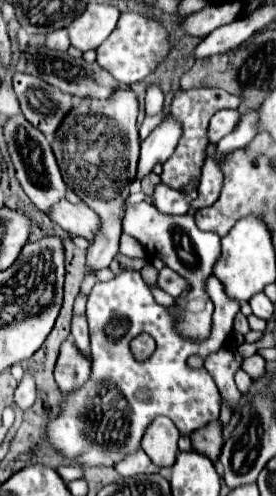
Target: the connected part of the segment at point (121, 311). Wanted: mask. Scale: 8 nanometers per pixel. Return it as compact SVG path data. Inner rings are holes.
M121 271L107 283L95 283L87 301L91 377L85 385L81 385L81 389L75 389L69 397L61 399L57 423L47 425L49 443L59 455L69 457L83 467L113 467L117 461L139 449L147 425L159 415L169 417L181 435L191 435L219 417L221 397L211 375L206 369L189 369L185 361L189 355L199 355L205 359L207 355L227 347L227 341L233 333L233 319L239 313L239 303L225 295L223 285L215 275L207 277L205 291L215 305L215 323L211 337L207 341L195 343L183 339L175 331L169 309L161 307L153 299L151 287L141 279L139 271ZM139 333L149 333L157 343L157 349L145 361L137 361L129 349L131 339ZM111 387L121 393L123 403L117 401L109 407L103 407L103 417L95 419L95 415L91 415L93 405L101 397L101 391Z

